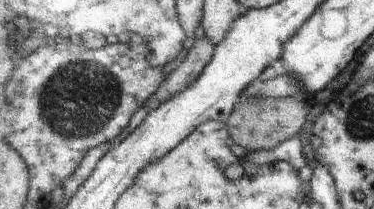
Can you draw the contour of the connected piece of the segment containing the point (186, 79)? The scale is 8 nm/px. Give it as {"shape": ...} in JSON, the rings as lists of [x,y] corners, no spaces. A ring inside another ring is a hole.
{"shape":[[[207,35],[204,39],[198,39],[196,45],[189,45],[186,61],[176,71],[173,71],[173,75],[162,84],[158,93],[149,99],[148,111],[156,111],[166,101],[174,99],[182,91],[186,91],[190,84],[196,83],[204,75],[206,67],[214,59],[216,48],[214,41]]]}

